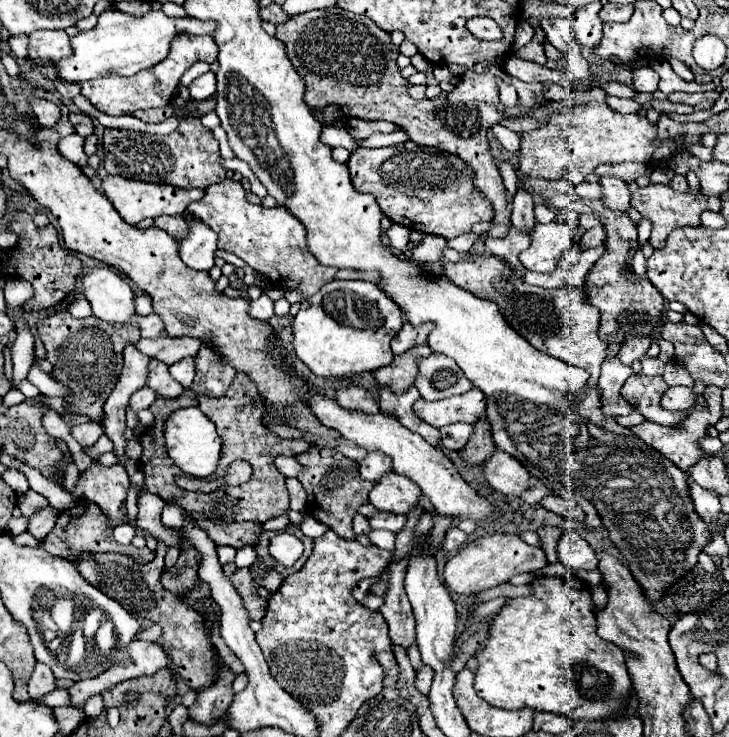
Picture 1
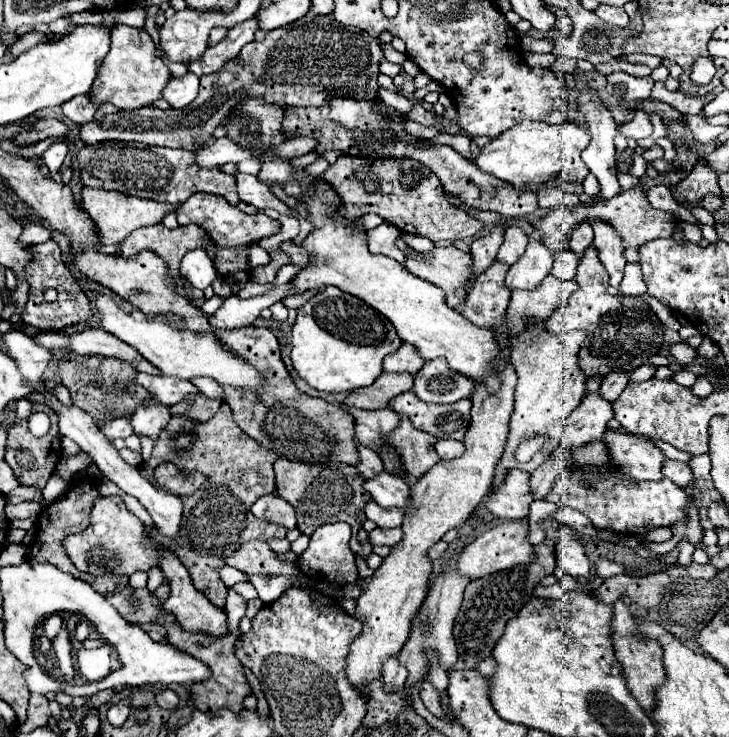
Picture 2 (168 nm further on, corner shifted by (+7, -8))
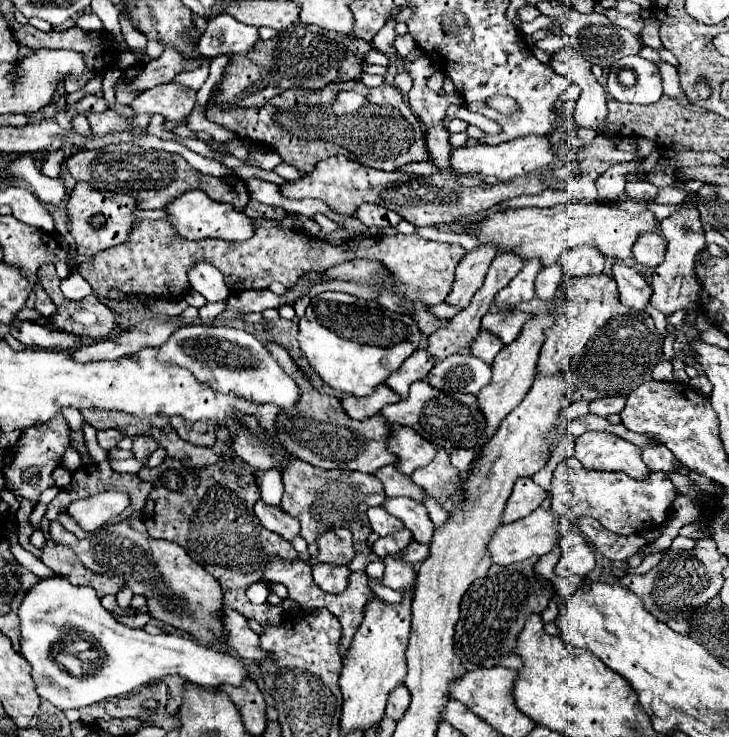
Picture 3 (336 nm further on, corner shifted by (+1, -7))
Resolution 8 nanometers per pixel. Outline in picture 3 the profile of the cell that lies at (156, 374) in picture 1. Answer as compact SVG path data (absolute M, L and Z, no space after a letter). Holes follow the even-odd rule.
M133 437L133 447L131 447L131 453L133 453L133 457L139 461L139 463L147 463L147 459L149 459L149 455L153 453L157 449L157 445L155 445L155 441L153 439L149 439L149 437Z

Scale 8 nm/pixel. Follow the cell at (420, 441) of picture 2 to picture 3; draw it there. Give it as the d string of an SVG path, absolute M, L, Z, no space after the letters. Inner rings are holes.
M437 447L437 457L429 463L429 467L417 469L411 479L421 485L429 497L443 505L457 491L459 471L451 467L449 453L443 447Z

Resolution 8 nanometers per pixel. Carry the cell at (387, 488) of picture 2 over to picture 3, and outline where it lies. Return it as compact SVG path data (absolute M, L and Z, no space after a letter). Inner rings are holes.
M391 497L391 499L387 499L383 503L383 507L391 515L399 517L405 523L405 527L413 533L415 541L425 543L425 545L431 543L435 525L431 523L431 519L429 519L427 509L425 509L423 503L417 503L417 501L407 499L407 497Z

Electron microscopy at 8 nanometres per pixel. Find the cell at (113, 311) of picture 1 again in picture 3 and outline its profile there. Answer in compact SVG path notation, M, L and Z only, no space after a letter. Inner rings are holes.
M185 325L179 327L167 343L159 347L159 359L163 363L175 363L179 367L187 367L195 379L201 379L215 391L233 391L239 397L257 401L257 403L273 403L283 409L293 407L299 401L297 383L279 367L279 363L271 357L265 345L251 333L227 325Z

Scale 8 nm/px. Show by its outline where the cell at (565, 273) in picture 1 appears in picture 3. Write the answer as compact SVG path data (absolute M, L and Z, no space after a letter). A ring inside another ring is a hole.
M499 311L499 313L487 313L481 321L481 327L495 337L501 339L503 345L509 345L511 341L517 339L521 333L521 327L529 319L529 313L523 311Z

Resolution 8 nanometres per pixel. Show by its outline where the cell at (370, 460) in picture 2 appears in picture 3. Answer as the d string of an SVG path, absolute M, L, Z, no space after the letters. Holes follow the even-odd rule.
M387 465L387 467L379 469L375 475L381 479L387 497L409 497L409 499L423 501L425 491L419 485L415 485L411 481L411 477L397 471L395 465Z

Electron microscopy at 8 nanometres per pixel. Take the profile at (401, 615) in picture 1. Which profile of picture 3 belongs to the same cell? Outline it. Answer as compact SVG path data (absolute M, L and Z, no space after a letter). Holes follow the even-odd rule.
M405 685L397 687L397 689L391 693L391 697L387 699L387 711L385 711L385 715L391 717L393 721L399 721L399 719L405 715L405 711L407 711L407 707L409 707L409 701L411 701L411 695L409 695L407 687L405 687Z

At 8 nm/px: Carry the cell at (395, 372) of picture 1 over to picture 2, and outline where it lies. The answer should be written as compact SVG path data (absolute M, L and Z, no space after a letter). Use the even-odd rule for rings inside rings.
M409 372L399 374L381 374L379 380L375 380L369 388L357 388L345 398L345 406L375 410L375 408L387 408L389 402L413 386L413 376Z

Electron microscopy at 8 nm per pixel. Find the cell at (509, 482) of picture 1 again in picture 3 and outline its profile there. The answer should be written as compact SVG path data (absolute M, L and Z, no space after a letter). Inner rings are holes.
M523 477L515 483L513 493L505 505L505 513L503 513L503 523L513 523L523 519L525 515L529 515L531 511L535 511L535 507L541 505L541 501L545 501L549 495L545 489L541 489L539 485L535 485L529 477Z

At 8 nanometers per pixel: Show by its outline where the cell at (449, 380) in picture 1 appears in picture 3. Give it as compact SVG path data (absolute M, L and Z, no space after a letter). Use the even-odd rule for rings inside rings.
M471 353L451 355L439 361L427 375L429 385L447 393L477 395L491 381L491 367Z

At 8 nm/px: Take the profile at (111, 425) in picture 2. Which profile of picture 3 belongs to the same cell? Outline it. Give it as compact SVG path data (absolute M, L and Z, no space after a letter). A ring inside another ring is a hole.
M117 429L97 431L97 443L99 443L99 447L103 447L105 451L113 449L121 437L123 437L123 435L121 435L121 431L117 431Z

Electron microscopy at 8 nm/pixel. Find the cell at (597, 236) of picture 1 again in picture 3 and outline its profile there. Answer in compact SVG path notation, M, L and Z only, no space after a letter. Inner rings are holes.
M559 265L541 269L537 279L535 279L535 295L539 299L543 299L543 301L551 301L555 297L555 293L557 293L561 277L563 277L563 271L561 271Z

